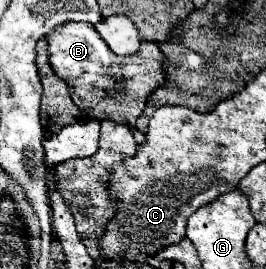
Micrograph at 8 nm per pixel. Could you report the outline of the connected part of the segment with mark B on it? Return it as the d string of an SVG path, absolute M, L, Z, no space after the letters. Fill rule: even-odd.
M66 22L58 28L54 28L48 36L48 60L62 80L66 80L72 86L72 100L80 108L80 114L84 118L96 118L96 120L116 120L118 124L128 124L132 132L136 132L136 120L142 114L148 96L164 84L164 54L160 52L158 42L142 42L140 50L130 56L116 56L100 38L96 28L86 22Z

